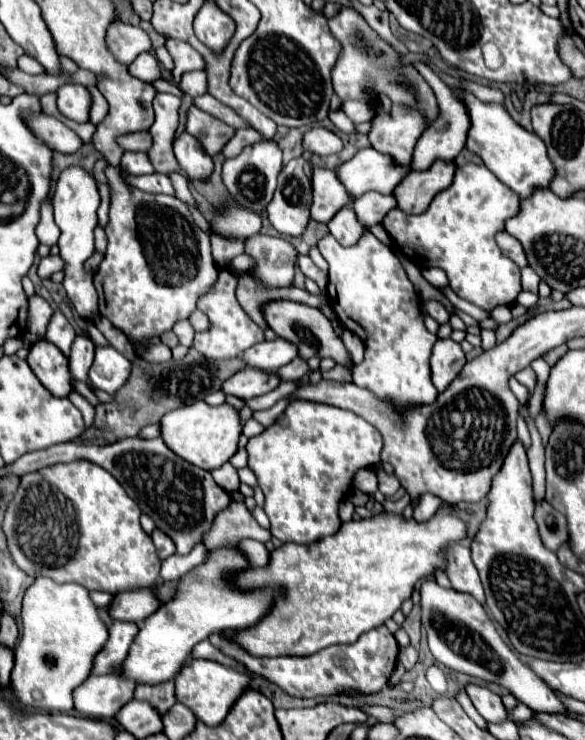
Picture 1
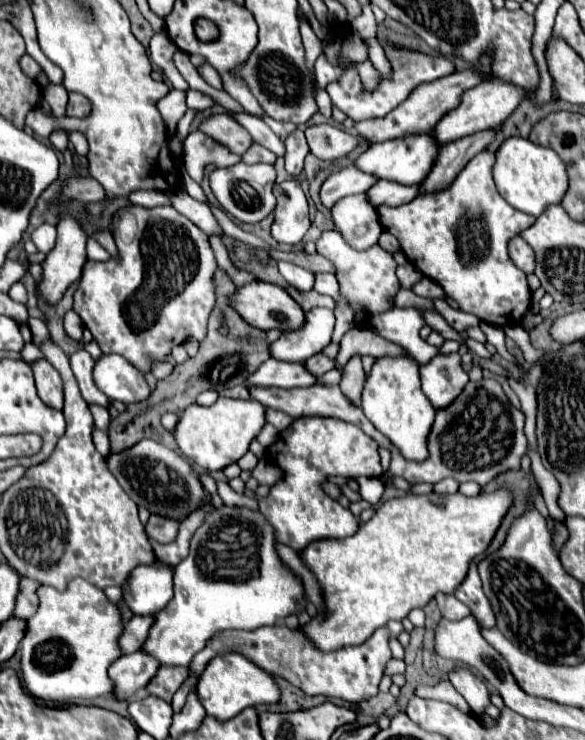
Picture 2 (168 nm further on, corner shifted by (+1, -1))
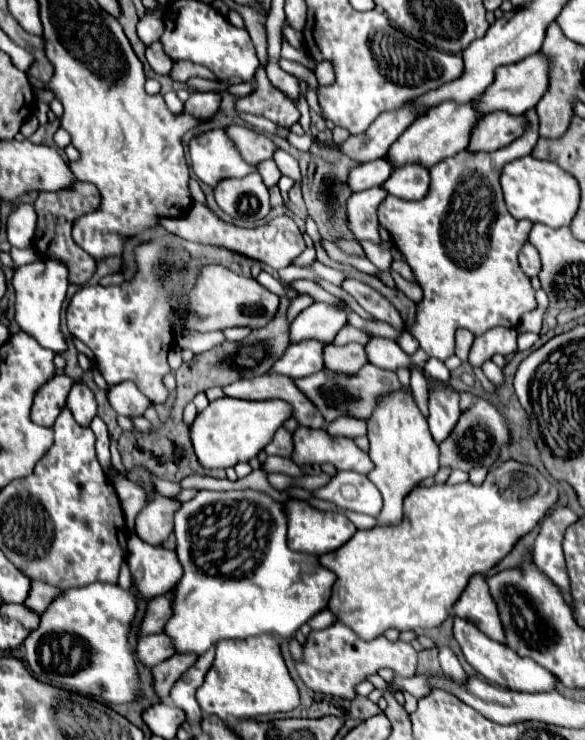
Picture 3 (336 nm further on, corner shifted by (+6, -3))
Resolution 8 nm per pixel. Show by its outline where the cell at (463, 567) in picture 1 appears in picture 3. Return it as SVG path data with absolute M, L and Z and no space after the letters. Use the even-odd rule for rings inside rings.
M481 574L471 576L465 592L459 596L453 612L459 618L473 622L481 632L491 636L493 640L505 642L505 632L497 614L497 606L489 594L485 578Z

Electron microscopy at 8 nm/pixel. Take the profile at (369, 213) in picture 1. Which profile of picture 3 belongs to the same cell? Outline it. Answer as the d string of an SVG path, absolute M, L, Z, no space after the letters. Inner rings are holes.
M407 164L395 170L383 184L385 192L403 200L421 200L429 190L429 170L419 164Z

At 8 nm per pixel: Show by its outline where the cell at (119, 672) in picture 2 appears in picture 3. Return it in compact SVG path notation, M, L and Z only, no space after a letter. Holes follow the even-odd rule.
M151 634L151 636L143 636L137 646L135 646L135 656L137 660L141 660L143 666L153 668L157 664L161 664L163 660L171 658L175 654L171 640L165 634Z

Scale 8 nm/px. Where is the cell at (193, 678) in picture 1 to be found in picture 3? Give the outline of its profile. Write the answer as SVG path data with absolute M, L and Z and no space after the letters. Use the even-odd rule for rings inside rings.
M255 636L249 640L221 640L215 662L209 668L203 686L197 690L197 702L205 714L227 718L255 718L259 714L287 712L299 704L299 692L289 676L273 636Z

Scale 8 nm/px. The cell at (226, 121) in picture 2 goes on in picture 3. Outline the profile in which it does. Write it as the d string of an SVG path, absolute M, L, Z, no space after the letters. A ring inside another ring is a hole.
M227 126L225 128L227 136L231 136L233 144L237 146L237 150L241 152L243 160L249 162L249 164L257 164L261 160L267 160L271 158L273 150L277 148L271 138L267 138L265 134L253 130L253 128L247 128L247 126Z

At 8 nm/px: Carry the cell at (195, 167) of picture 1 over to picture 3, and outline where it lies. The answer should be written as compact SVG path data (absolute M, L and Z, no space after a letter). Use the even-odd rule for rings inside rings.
M207 130L189 142L189 156L193 172L211 188L221 178L241 178L255 168L247 164L233 146L225 130Z

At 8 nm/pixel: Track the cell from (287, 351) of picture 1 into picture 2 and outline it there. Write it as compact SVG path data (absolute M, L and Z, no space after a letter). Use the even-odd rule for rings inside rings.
M312 308L306 312L306 322L298 330L282 332L272 344L272 356L286 362L304 362L322 352L334 332L334 312L330 308Z

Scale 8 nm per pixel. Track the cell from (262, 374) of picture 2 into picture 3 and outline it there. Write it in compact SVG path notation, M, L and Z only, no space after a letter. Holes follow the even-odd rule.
M315 340L291 344L285 350L285 356L273 364L269 374L283 374L293 380L311 376L315 372L323 370L323 344Z

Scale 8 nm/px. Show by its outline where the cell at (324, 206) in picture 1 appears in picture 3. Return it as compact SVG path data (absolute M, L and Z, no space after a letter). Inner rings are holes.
M379 158L379 160L373 160L373 162L365 162L365 164L355 166L349 172L347 184L349 184L351 192L359 192L359 190L381 186L383 180L389 178L389 174L391 174L389 162L385 158Z

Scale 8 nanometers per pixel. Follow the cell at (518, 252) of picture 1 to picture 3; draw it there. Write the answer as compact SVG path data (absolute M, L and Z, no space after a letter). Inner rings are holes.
M527 242L527 244L521 248L521 252L519 252L519 264L521 264L521 270L523 270L529 278L537 276L539 270L541 270L539 254L537 254L537 250L535 250L529 242Z

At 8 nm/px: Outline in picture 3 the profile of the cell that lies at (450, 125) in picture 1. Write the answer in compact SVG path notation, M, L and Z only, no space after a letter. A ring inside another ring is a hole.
M539 54L527 56L525 60L515 62L515 64L501 66L495 72L493 84L479 98L475 98L473 104L475 104L477 112L481 112L481 116L489 114L489 112L509 112L513 116L519 116L525 110L533 108L539 102L539 98L545 94L547 72L549 72L549 62L547 62L545 56L539 56Z

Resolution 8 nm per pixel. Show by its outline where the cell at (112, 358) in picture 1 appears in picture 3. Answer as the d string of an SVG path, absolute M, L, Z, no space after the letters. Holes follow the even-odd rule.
M121 382L115 386L107 388L107 398L109 404L113 406L113 410L117 414L123 416L141 416L145 412L145 408L151 404L149 398L133 384L133 382Z

